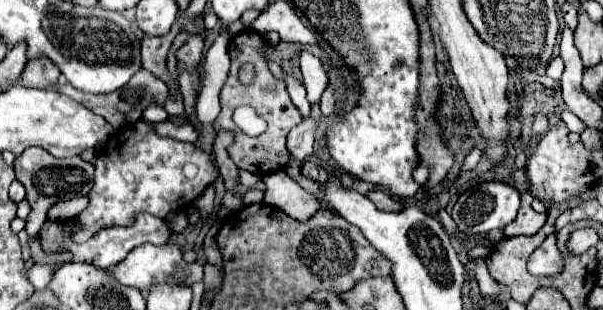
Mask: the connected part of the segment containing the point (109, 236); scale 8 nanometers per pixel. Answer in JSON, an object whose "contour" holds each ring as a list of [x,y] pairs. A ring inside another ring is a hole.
{"contour":[[[136,214],[134,224],[130,226],[114,226],[114,228],[106,228],[100,230],[96,236],[90,238],[90,242],[86,244],[74,244],[68,250],[74,254],[74,260],[80,262],[92,262],[98,268],[112,268],[116,264],[120,264],[120,260],[124,260],[124,256],[128,256],[128,252],[144,242],[152,242],[152,244],[164,244],[170,238],[170,230],[166,228],[162,218],[156,218],[152,214]]]}

